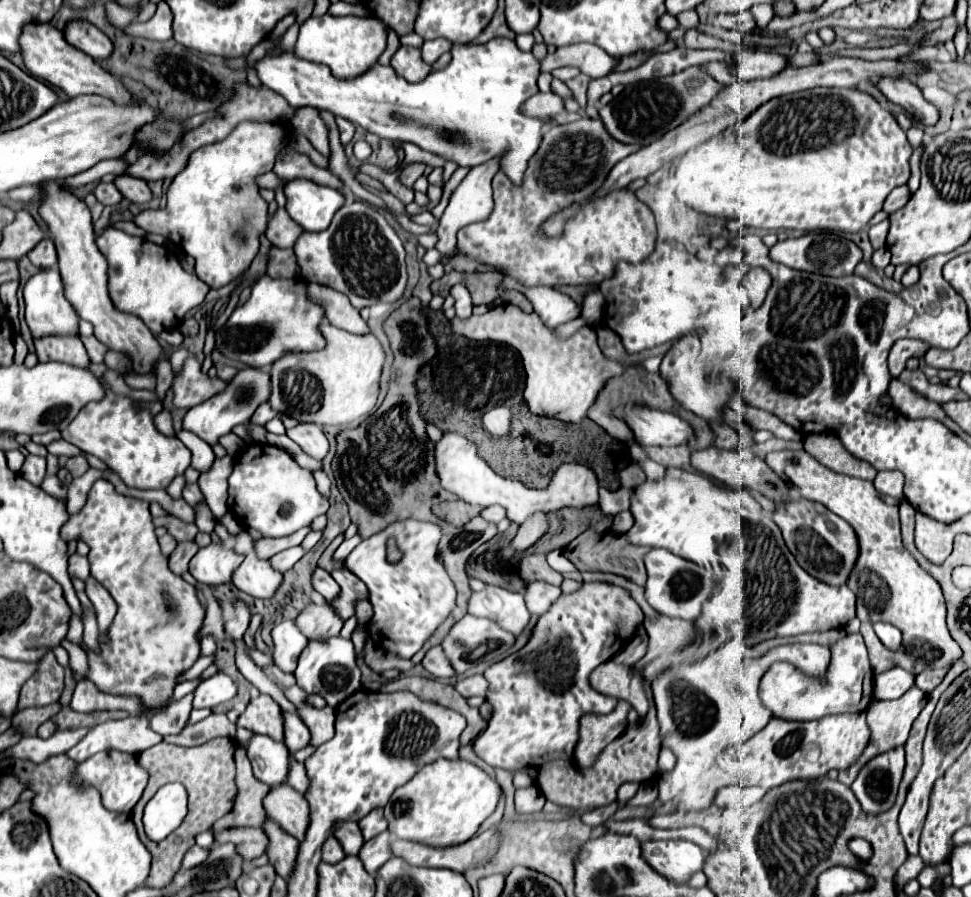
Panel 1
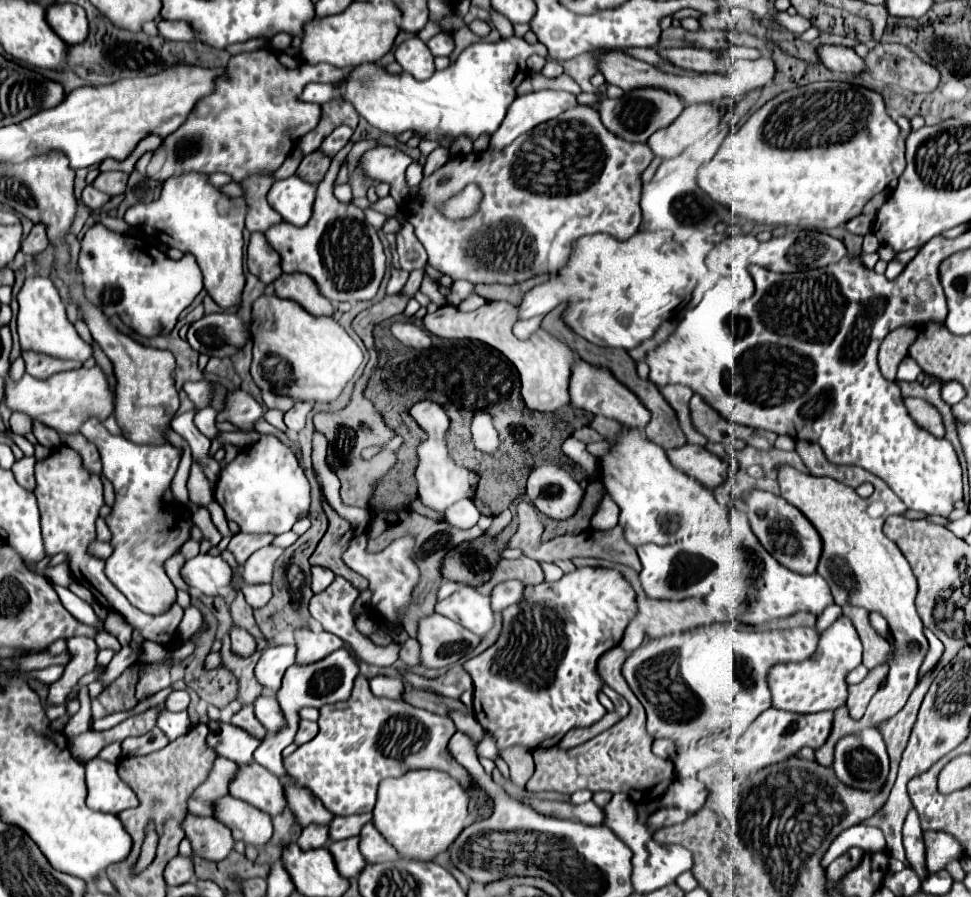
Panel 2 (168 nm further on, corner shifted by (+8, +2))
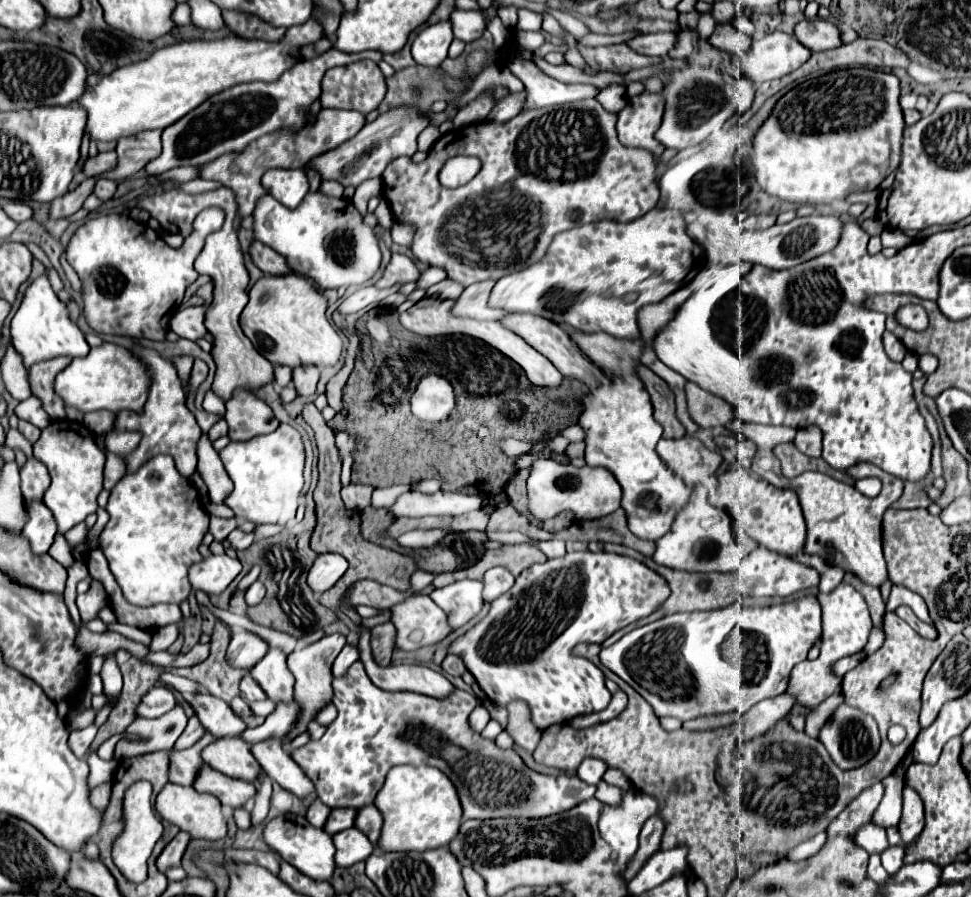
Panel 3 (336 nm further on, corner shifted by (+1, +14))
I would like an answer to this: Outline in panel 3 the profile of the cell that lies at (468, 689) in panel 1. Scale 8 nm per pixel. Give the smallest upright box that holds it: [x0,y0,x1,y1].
[441,654,467,676]

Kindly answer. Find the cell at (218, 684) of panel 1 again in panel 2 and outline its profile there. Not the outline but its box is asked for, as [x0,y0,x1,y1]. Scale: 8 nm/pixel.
[164,690,190,712]

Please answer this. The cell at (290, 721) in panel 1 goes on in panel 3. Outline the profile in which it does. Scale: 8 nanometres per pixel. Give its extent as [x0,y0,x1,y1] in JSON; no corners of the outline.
[241,676,267,700]

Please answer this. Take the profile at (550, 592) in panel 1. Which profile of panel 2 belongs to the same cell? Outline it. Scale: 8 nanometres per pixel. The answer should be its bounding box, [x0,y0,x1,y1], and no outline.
[490,580,524,612]

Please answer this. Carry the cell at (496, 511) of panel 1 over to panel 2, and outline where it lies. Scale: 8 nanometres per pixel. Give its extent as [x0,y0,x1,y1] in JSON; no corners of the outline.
[442,500,480,530]

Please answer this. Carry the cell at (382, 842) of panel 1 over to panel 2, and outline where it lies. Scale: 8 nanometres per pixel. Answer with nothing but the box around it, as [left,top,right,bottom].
[328,836,366,878]

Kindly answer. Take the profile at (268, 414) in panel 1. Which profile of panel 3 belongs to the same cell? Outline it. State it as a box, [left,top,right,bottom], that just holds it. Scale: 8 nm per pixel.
[225,388,279,440]

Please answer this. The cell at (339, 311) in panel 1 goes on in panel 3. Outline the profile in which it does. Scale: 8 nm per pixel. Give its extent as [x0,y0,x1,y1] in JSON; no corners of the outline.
[251,242,293,276]

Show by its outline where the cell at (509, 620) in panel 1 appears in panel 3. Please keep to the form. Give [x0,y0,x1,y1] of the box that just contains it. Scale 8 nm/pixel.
[431,580,483,628]

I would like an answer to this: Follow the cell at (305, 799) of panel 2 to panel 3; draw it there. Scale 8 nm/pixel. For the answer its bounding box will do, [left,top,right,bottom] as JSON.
[253,742,315,798]

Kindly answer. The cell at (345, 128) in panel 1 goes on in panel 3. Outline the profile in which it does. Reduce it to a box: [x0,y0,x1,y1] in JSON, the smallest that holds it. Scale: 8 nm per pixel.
[201,110,365,216]

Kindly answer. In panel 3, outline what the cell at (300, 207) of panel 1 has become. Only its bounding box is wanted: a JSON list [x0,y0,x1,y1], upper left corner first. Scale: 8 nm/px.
[261,170,309,208]

